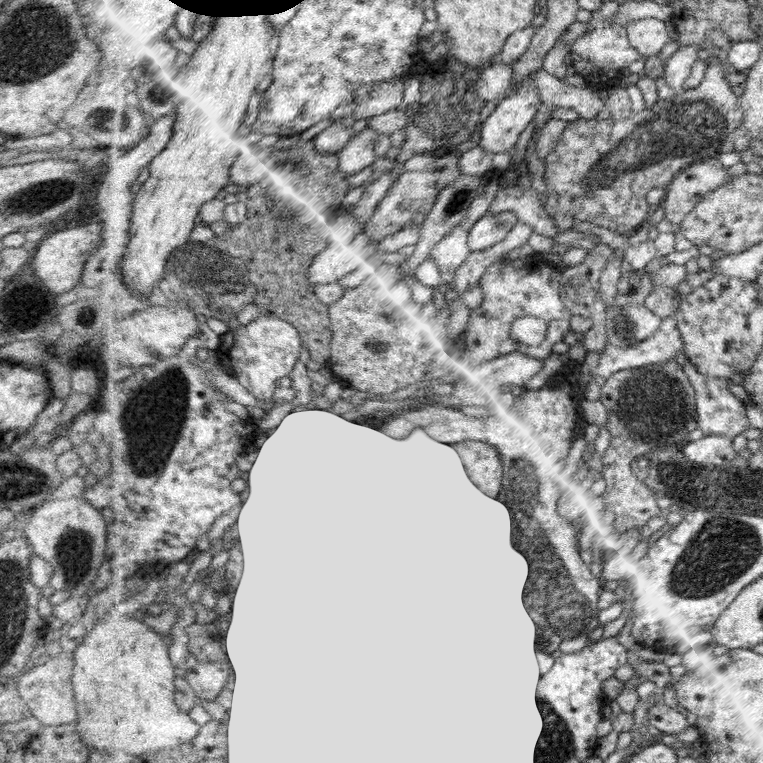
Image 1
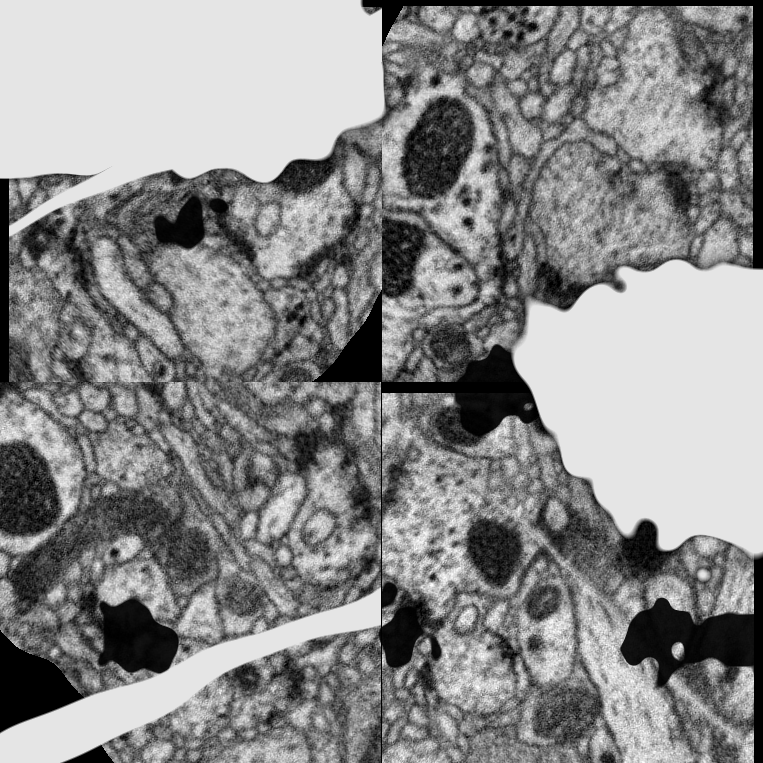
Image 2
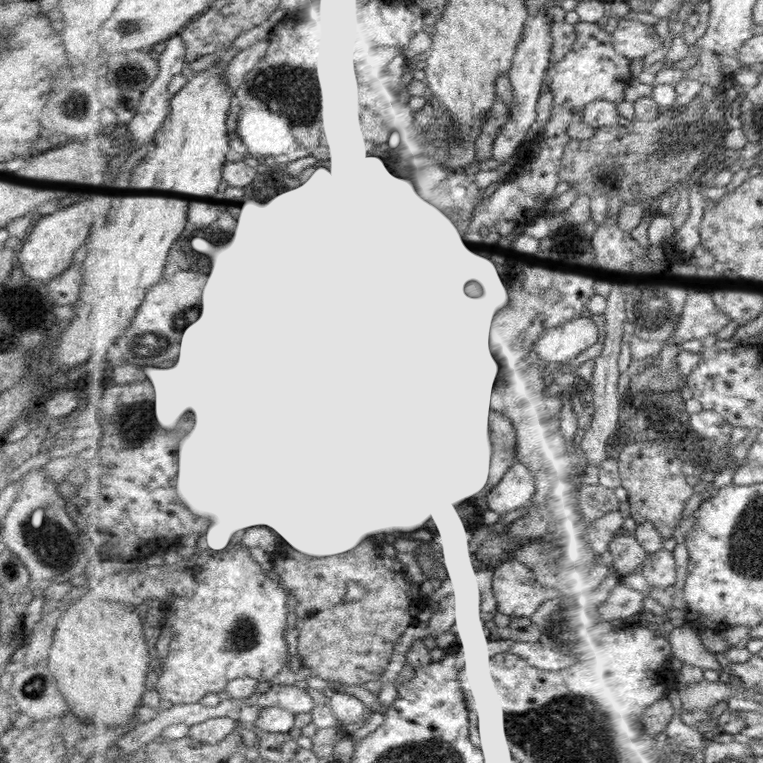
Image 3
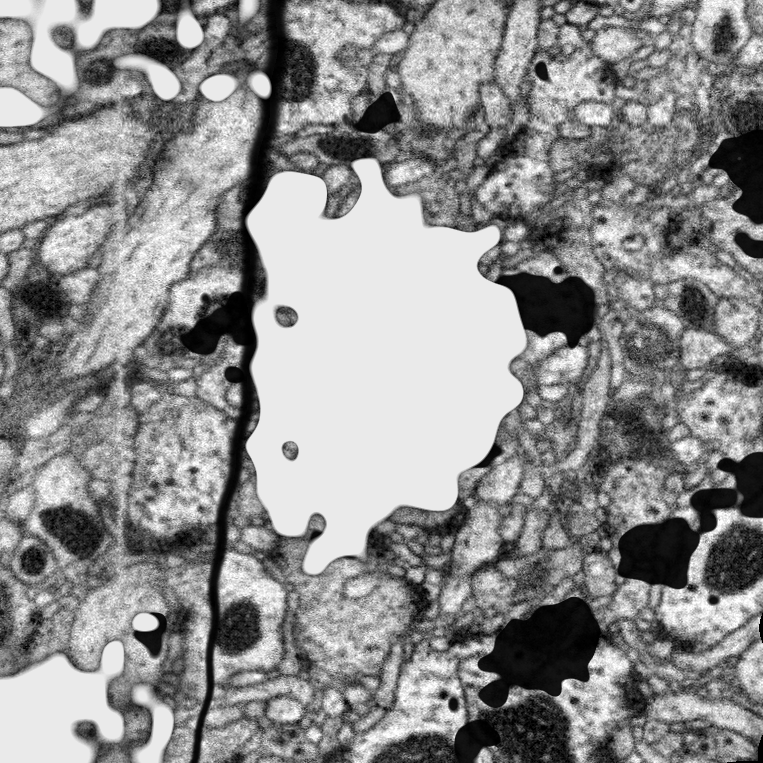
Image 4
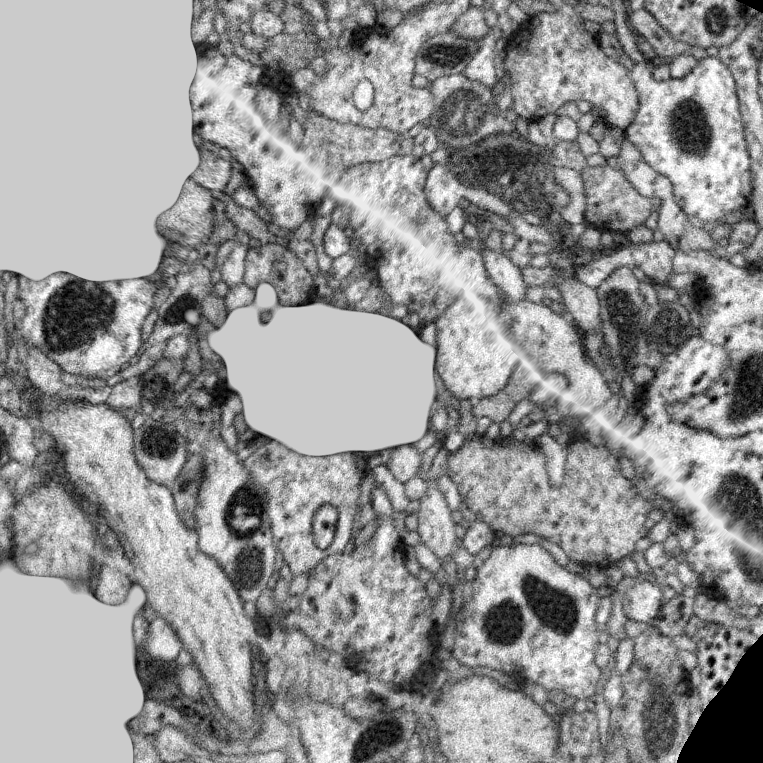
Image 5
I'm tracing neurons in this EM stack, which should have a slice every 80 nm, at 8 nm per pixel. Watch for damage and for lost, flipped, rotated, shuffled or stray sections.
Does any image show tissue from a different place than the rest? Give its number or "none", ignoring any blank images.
none

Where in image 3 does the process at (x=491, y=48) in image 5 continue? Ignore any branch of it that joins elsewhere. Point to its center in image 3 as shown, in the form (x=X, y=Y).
(x=701, y=318)

